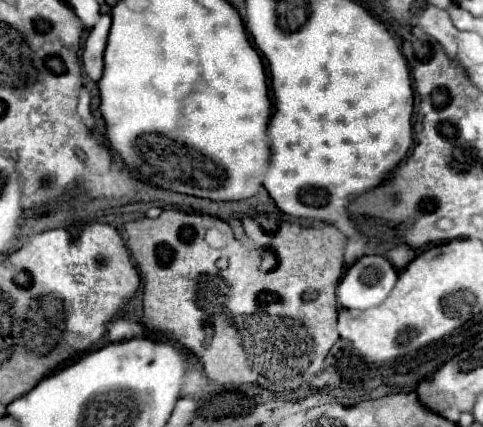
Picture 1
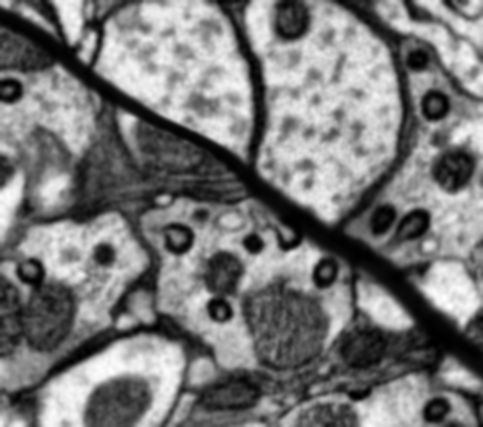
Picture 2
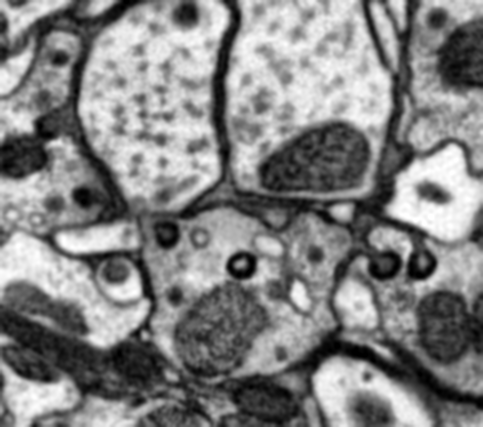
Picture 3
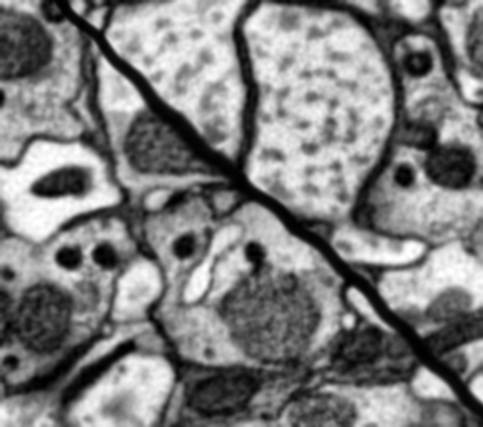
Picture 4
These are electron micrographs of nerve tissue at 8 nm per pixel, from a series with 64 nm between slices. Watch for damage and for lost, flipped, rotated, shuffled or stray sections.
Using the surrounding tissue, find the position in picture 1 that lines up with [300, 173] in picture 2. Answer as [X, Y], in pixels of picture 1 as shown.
[316, 151]

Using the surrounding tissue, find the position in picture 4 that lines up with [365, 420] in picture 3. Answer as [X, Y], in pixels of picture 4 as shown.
[124, 413]

